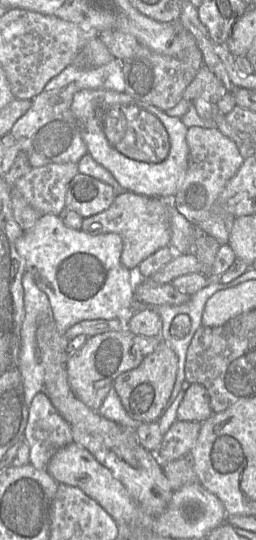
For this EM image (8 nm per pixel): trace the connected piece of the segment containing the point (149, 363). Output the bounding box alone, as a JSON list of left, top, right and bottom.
[113,340,177,423]

